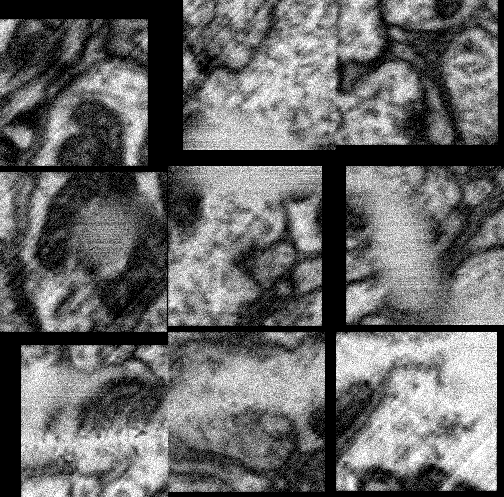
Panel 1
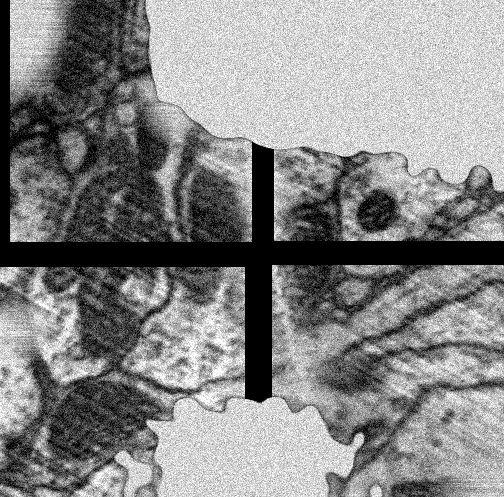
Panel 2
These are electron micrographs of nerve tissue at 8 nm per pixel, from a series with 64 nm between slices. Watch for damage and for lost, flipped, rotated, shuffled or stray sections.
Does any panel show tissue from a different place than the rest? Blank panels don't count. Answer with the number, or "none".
none

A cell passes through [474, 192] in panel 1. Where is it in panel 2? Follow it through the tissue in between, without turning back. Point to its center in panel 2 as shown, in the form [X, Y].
[463, 210]

